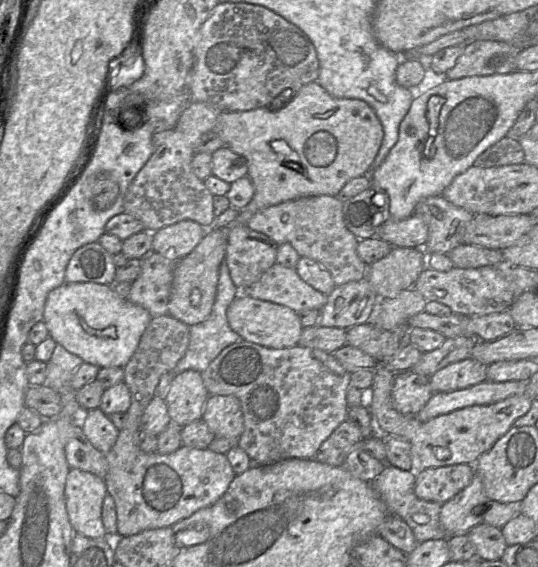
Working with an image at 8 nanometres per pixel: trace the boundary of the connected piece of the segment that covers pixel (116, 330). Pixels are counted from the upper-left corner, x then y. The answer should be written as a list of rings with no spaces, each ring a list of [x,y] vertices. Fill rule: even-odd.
[[[64,283],[47,296],[43,322],[49,336],[84,362],[100,368],[124,368],[135,353],[152,316],[140,305],[120,297],[112,285]]]

